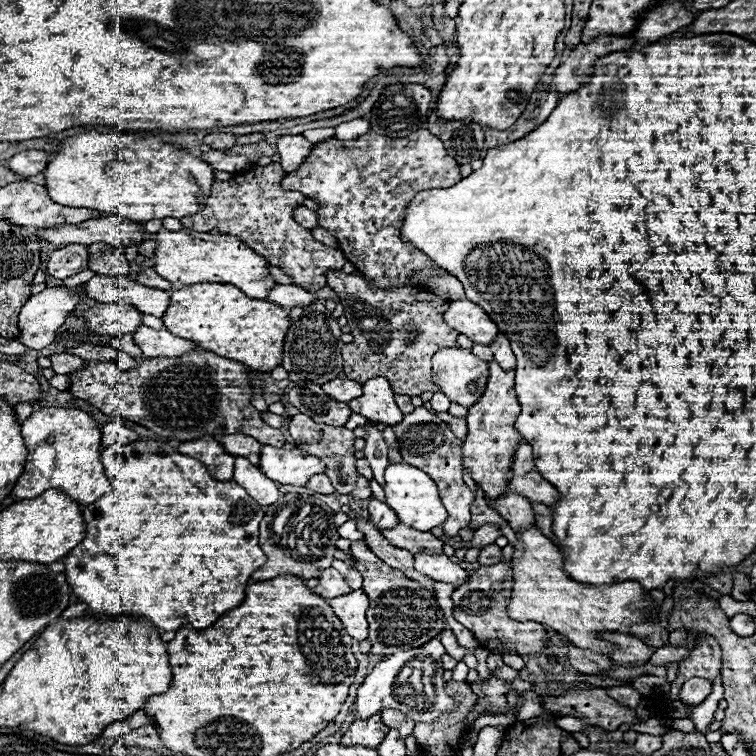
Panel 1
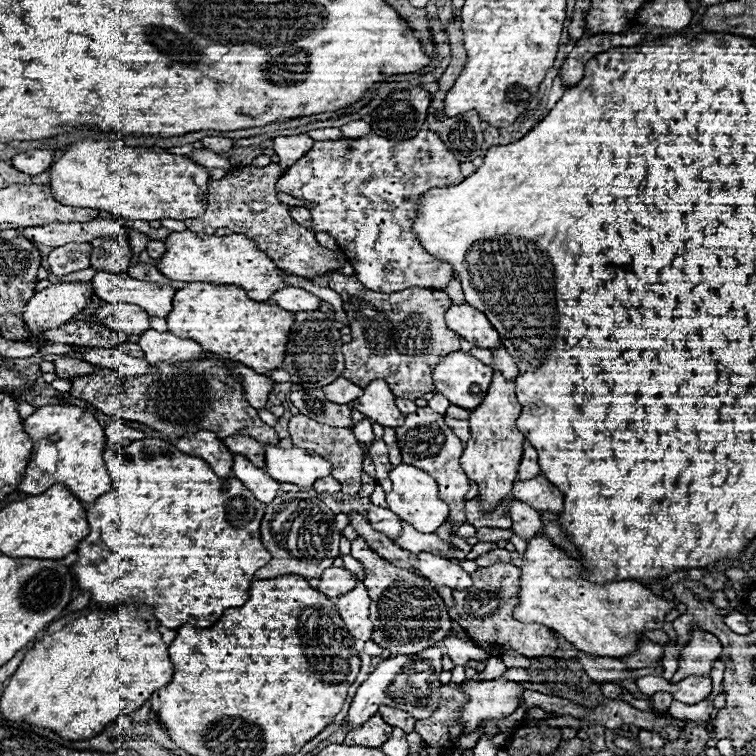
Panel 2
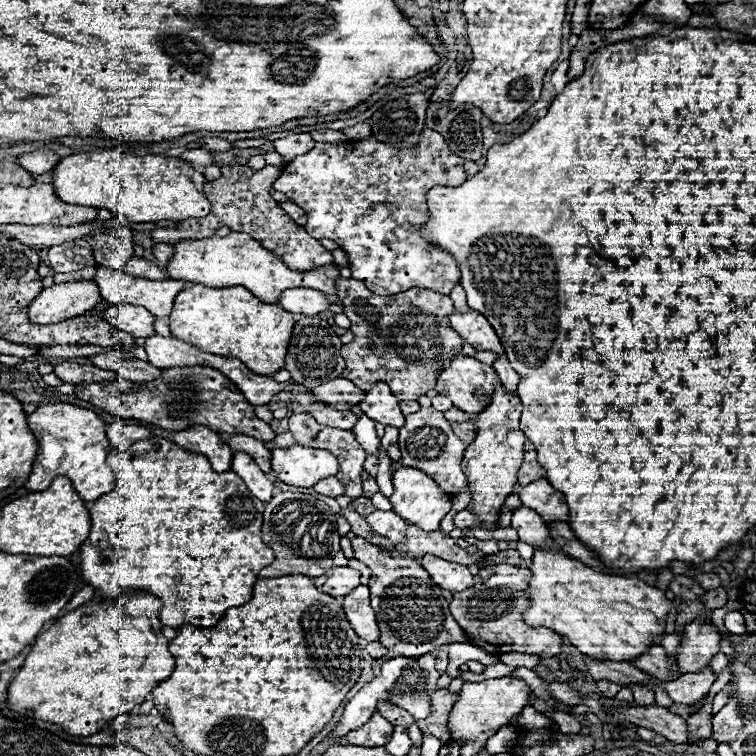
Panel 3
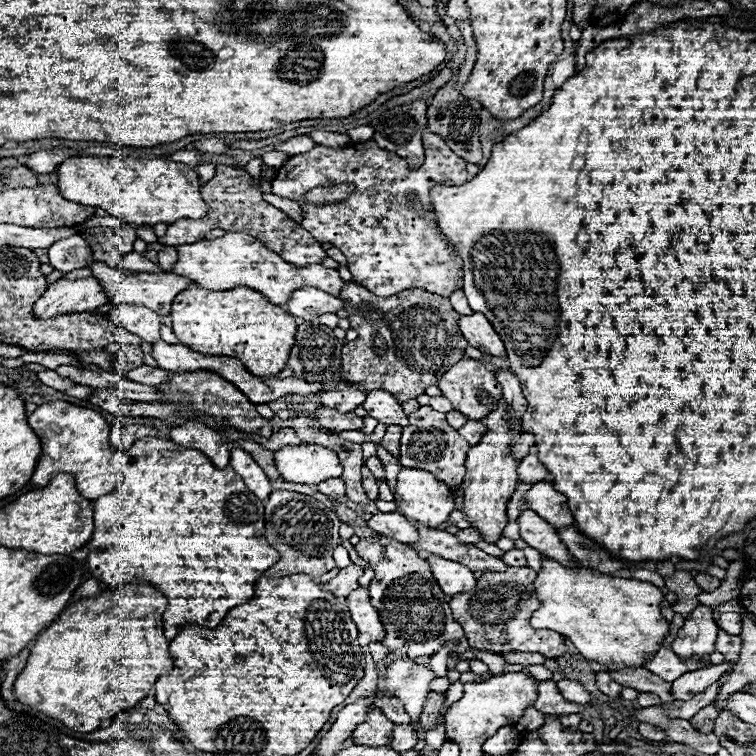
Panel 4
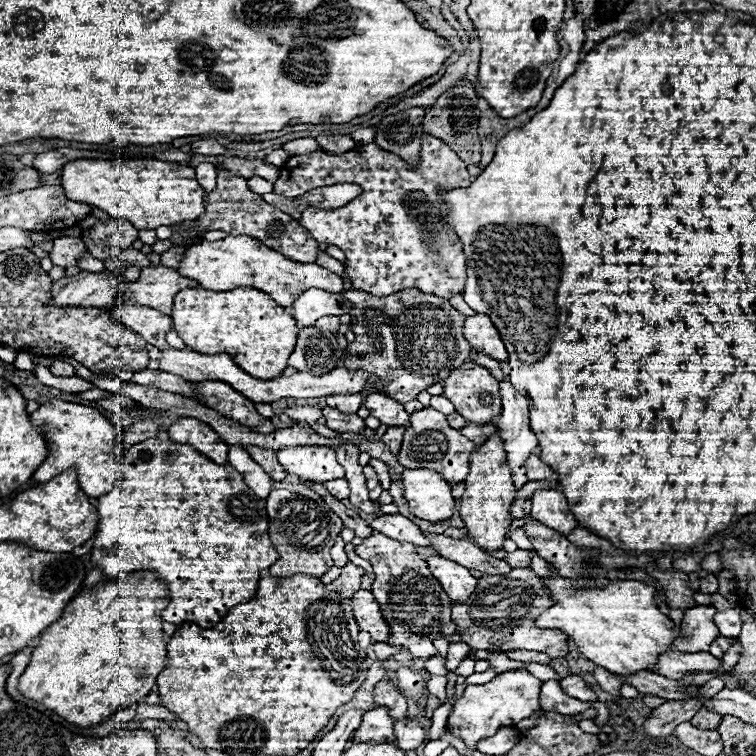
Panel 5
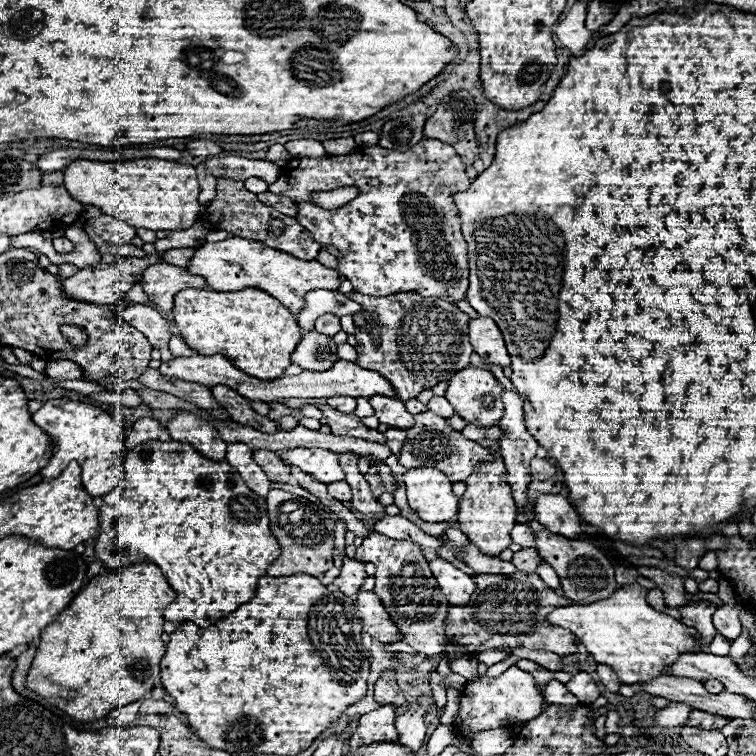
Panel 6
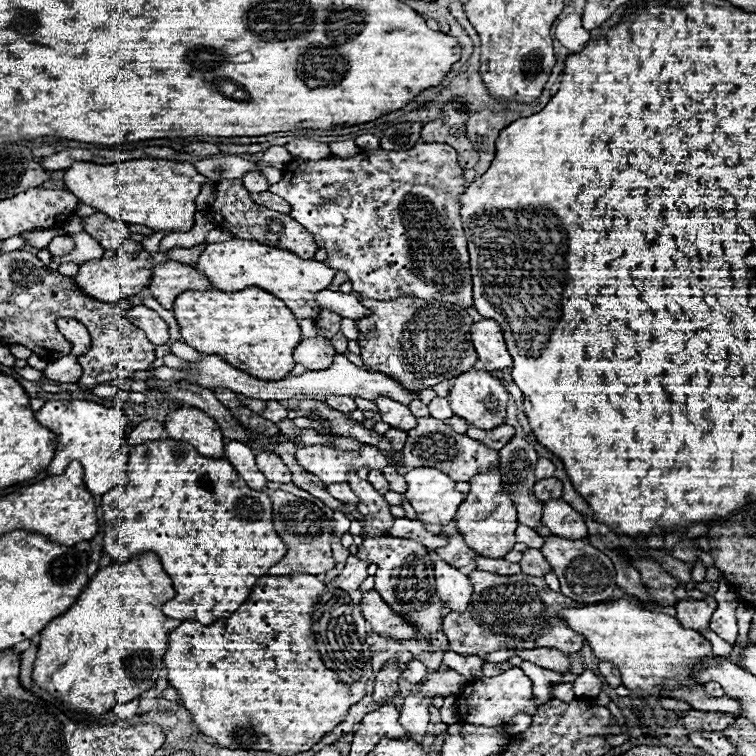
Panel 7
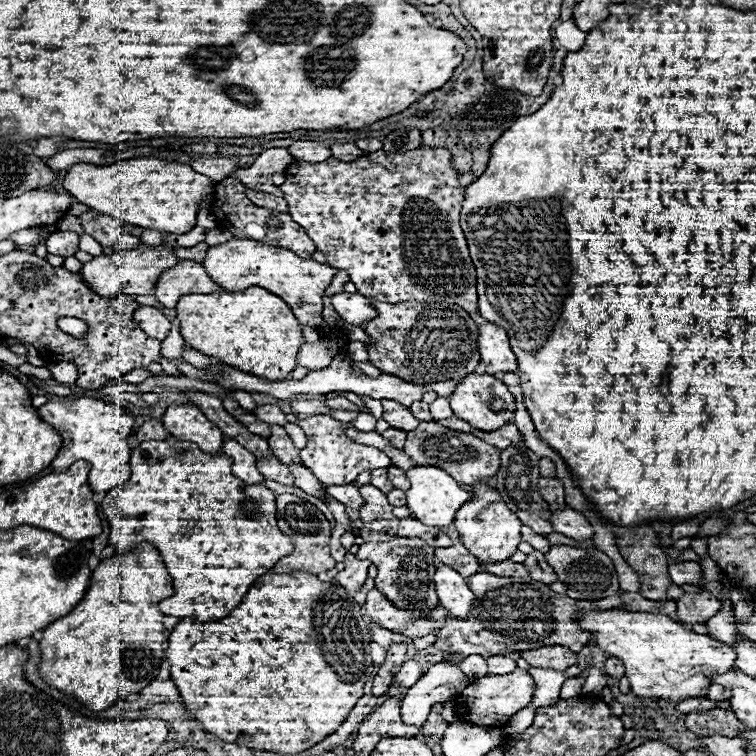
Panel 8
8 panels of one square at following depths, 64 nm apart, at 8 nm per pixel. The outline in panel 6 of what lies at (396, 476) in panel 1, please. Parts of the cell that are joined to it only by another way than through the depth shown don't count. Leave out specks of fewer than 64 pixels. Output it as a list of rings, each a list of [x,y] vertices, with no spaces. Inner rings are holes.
[[[410,468],[404,474],[408,504],[418,512],[424,522],[450,522],[456,518],[460,498],[452,492],[452,482],[446,474],[438,472],[436,468]]]

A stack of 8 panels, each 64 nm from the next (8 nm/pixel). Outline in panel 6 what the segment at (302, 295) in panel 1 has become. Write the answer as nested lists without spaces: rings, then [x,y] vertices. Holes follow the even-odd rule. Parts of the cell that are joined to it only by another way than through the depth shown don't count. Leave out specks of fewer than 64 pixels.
[[[314,290],[306,294],[306,308],[296,316],[302,332],[314,330],[314,320],[320,314],[336,314],[336,316],[354,316],[362,312],[362,306],[358,306],[354,300],[350,300],[346,294],[340,294],[336,290]]]

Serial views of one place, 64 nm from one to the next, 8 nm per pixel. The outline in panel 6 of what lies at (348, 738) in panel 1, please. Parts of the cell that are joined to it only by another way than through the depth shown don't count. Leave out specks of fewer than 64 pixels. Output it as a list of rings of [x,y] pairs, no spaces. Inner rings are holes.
[[[390,704],[364,714],[358,722],[356,732],[350,738],[350,748],[356,750],[360,746],[368,746],[378,740],[398,740],[398,730],[394,726],[394,720],[396,712],[394,706]]]

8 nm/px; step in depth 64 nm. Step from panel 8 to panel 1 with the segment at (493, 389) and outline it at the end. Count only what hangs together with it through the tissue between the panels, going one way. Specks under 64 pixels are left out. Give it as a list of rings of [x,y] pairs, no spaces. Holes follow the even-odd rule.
[[[444,348],[432,358],[434,384],[450,402],[468,406],[476,404],[488,382],[488,364],[464,348]]]

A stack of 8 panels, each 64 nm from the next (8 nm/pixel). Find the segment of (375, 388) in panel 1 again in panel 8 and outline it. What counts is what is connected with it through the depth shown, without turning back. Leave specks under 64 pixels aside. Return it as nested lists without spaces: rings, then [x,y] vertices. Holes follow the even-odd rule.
[[[382,400],[382,406],[384,406],[384,420],[392,426],[392,428],[398,428],[398,430],[404,430],[404,432],[410,432],[414,428],[418,428],[420,420],[412,416],[410,408],[394,402],[394,400]]]

